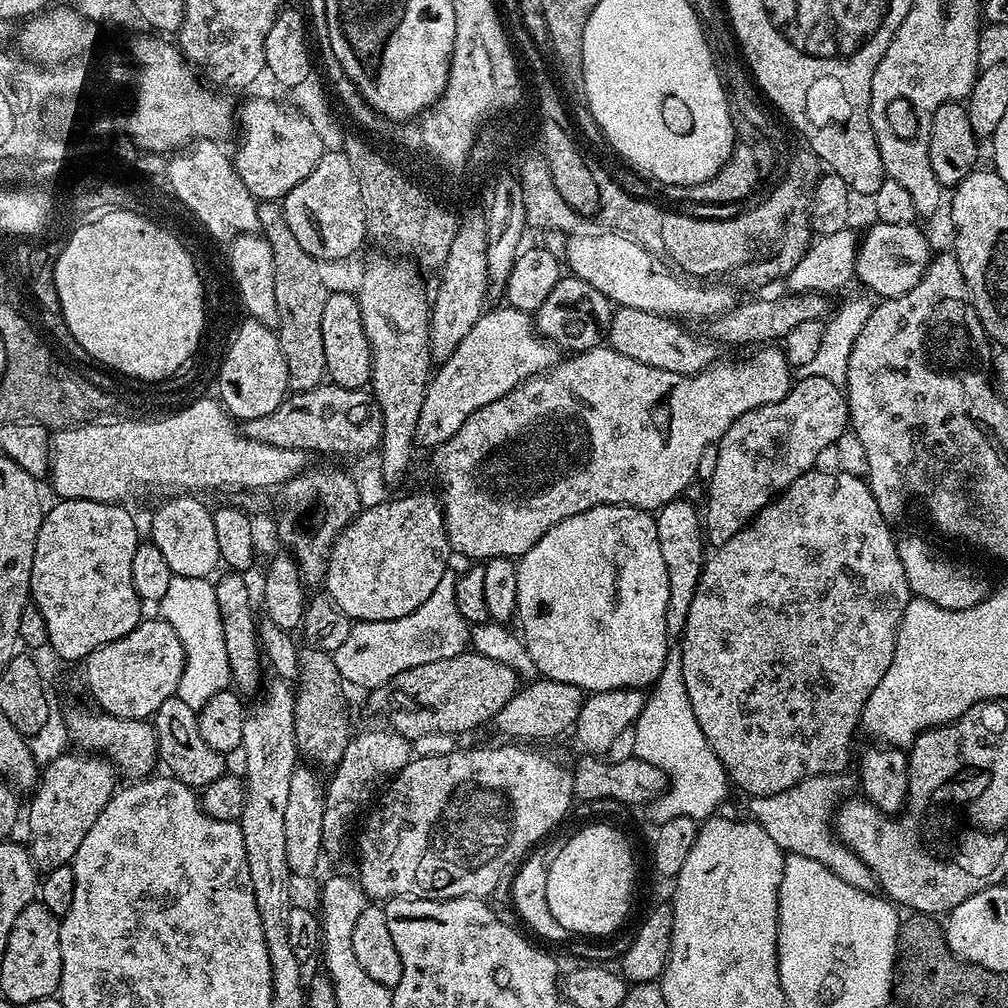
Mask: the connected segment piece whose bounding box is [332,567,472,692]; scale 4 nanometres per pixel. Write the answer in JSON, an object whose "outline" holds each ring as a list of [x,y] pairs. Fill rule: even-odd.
{"outline":[[[448,567],[438,582],[437,589],[418,606],[403,618],[386,620],[362,620],[355,621],[346,636],[346,641],[338,646],[338,650],[332,653],[332,661],[338,667],[345,683],[372,691],[378,686],[384,685],[390,678],[397,677],[403,670],[413,669],[414,666],[425,665],[426,662],[436,661],[441,658],[456,657],[469,649],[471,625],[464,619],[457,604],[457,582],[459,575],[453,567]]]}

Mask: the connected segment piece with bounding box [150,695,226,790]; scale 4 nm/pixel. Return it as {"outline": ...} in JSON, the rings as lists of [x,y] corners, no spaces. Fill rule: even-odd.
{"outline":[[[178,695],[166,698],[162,706],[158,706],[155,716],[151,717],[150,723],[156,729],[156,751],[161,765],[165,764],[167,771],[177,776],[186,786],[202,790],[210,782],[214,782],[225,775],[225,757],[219,752],[210,750],[206,742],[202,742],[202,734],[198,730],[197,709],[186,706]]]}

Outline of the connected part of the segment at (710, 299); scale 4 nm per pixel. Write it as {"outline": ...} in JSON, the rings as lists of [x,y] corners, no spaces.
{"outline":[[[613,231],[569,235],[566,240],[566,268],[571,275],[582,278],[582,282],[590,282],[590,286],[611,300],[613,305],[650,310],[659,316],[711,321],[734,304],[731,290],[720,284],[724,282],[704,282],[701,288],[696,282],[683,284],[679,280],[681,277],[659,255],[648,253],[631,238]]]}

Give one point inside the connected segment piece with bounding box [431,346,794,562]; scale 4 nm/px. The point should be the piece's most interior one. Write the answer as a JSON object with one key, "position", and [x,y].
{"position":[599,428]}

